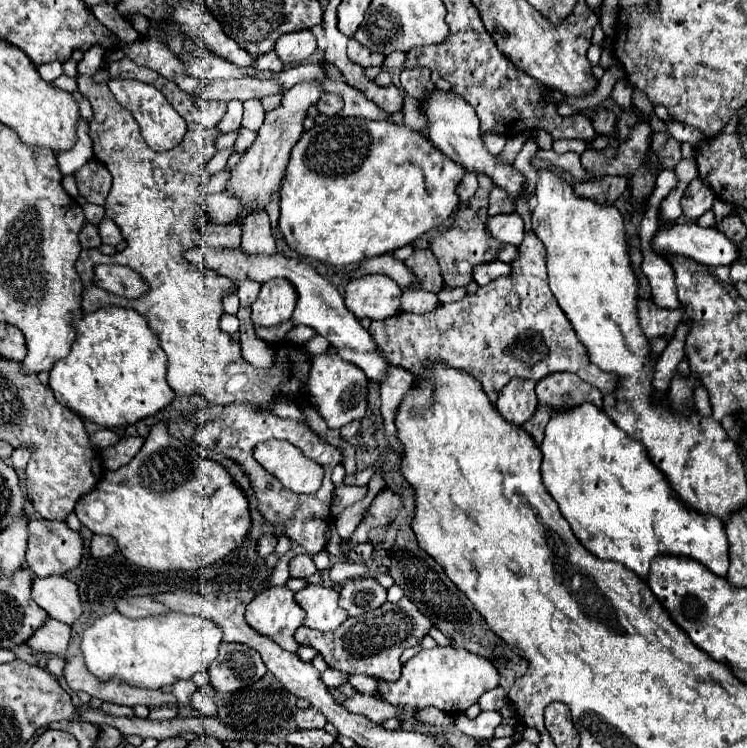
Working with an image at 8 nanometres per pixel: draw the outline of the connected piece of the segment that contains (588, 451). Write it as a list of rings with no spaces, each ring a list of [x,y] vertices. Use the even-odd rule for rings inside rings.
[[[583,404],[575,406],[575,410],[569,410],[567,414],[553,414],[545,430],[541,452],[541,476],[547,492],[559,504],[563,518],[569,522],[579,542],[597,558],[621,562],[641,578],[647,576],[651,560],[659,554],[687,556],[701,562],[717,576],[727,574],[729,542],[723,522],[719,522],[719,518],[703,518],[703,514],[691,510],[683,500],[679,500],[661,470],[651,464],[645,446],[635,444],[633,438],[623,434],[623,430],[619,430],[597,406]]]

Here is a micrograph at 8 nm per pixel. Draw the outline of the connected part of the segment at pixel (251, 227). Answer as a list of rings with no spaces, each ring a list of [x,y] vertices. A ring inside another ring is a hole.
[[[257,212],[243,222],[241,248],[251,254],[275,254],[275,240],[271,236],[267,212]]]

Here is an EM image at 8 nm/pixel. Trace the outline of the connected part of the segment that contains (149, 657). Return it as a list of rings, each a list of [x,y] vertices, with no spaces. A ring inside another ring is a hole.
[[[111,612],[83,632],[81,652],[89,672],[99,680],[123,678],[141,688],[167,688],[207,668],[215,660],[221,642],[223,630],[203,616],[167,612],[133,620],[119,612]]]

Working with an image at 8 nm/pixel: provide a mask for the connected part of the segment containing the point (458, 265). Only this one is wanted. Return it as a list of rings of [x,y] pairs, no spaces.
[[[479,176],[479,188],[475,196],[467,202],[459,204],[459,210],[455,214],[455,222],[451,224],[449,230],[445,230],[441,236],[433,238],[429,244],[431,252],[435,254],[441,270],[443,270],[443,282],[447,288],[457,288],[457,286],[467,286],[471,282],[471,272],[475,266],[491,262],[497,258],[497,250],[501,242],[495,238],[487,236],[485,232],[485,222],[487,222],[487,206],[489,206],[489,192],[493,190],[493,184],[489,178]]]

